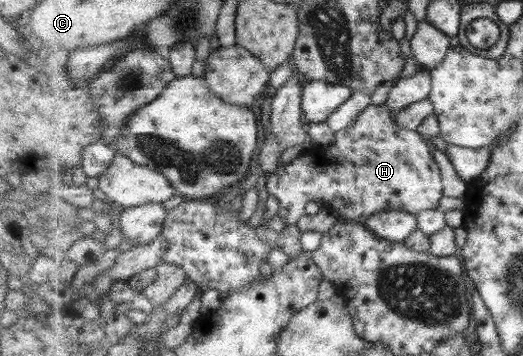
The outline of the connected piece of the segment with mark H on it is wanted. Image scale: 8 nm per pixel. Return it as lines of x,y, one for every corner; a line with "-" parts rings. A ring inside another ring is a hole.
385,104
370,105
353,125
336,132
335,141
327,149
312,145
289,164
280,166
274,174
267,176
264,195
273,195
278,200
278,217
286,225
296,226
300,217
307,217
306,206
311,201
326,201
336,218
340,216
364,224
383,211
418,214
426,209
438,208
443,195
443,174
432,156
431,145
426,144
417,130
401,129
397,125
396,115

